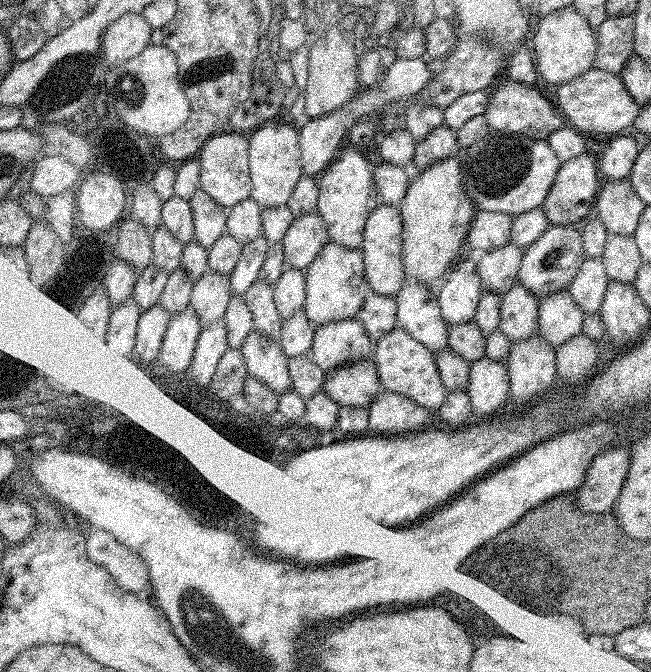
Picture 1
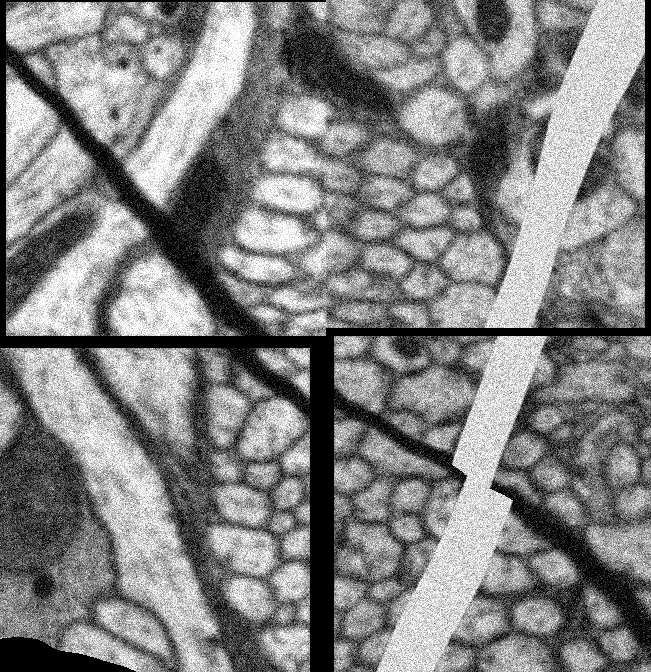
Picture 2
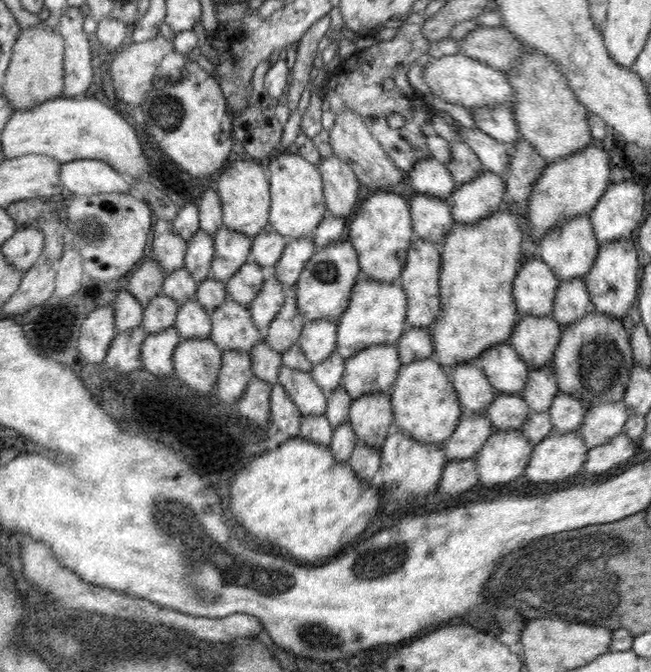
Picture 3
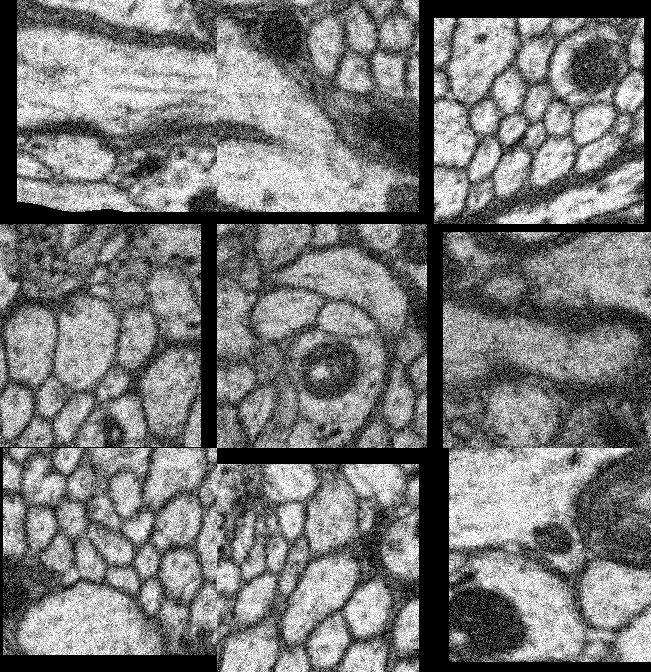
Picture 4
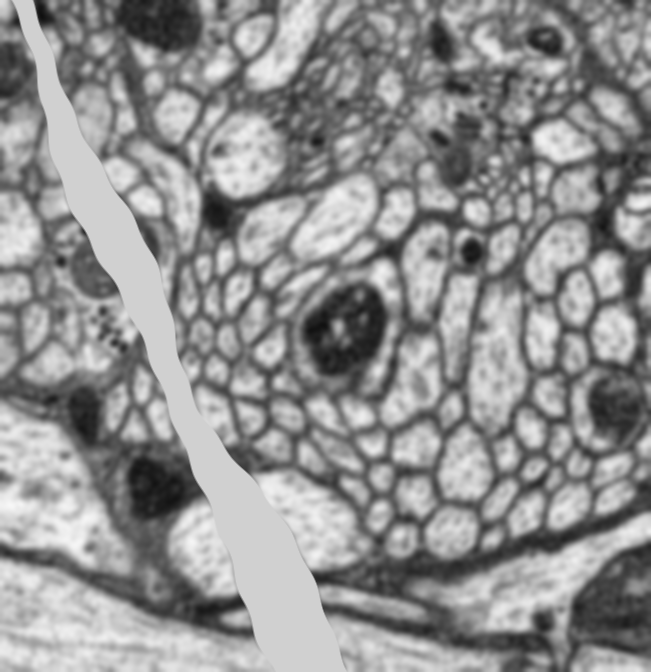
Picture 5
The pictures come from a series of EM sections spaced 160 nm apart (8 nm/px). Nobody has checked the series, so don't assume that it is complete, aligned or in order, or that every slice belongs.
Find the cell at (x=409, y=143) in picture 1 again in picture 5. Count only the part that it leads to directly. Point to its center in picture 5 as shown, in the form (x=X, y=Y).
(x=476, y=211)

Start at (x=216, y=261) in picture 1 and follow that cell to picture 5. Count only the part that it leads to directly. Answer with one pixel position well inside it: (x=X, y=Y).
(x=256, y=318)

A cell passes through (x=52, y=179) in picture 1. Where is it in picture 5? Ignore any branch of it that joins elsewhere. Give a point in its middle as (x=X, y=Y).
(x=145, y=200)

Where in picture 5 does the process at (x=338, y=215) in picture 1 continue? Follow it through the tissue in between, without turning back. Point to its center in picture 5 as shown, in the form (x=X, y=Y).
(x=426, y=256)

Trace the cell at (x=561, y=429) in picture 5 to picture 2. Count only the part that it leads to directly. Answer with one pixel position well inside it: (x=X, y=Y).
(x=340, y=504)

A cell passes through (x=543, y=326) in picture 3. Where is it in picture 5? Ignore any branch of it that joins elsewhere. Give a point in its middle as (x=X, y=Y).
(x=549, y=396)

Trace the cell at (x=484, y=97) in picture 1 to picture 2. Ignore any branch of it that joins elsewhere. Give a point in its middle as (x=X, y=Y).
(x=563, y=502)

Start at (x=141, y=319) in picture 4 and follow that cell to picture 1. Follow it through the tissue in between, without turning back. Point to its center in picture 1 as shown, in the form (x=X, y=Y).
(x=407, y=76)

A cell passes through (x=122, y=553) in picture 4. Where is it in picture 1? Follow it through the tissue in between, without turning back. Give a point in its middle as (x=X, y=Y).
(x=264, y=359)

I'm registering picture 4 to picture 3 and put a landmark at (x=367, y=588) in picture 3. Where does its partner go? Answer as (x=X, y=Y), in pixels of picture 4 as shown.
(x=614, y=256)

